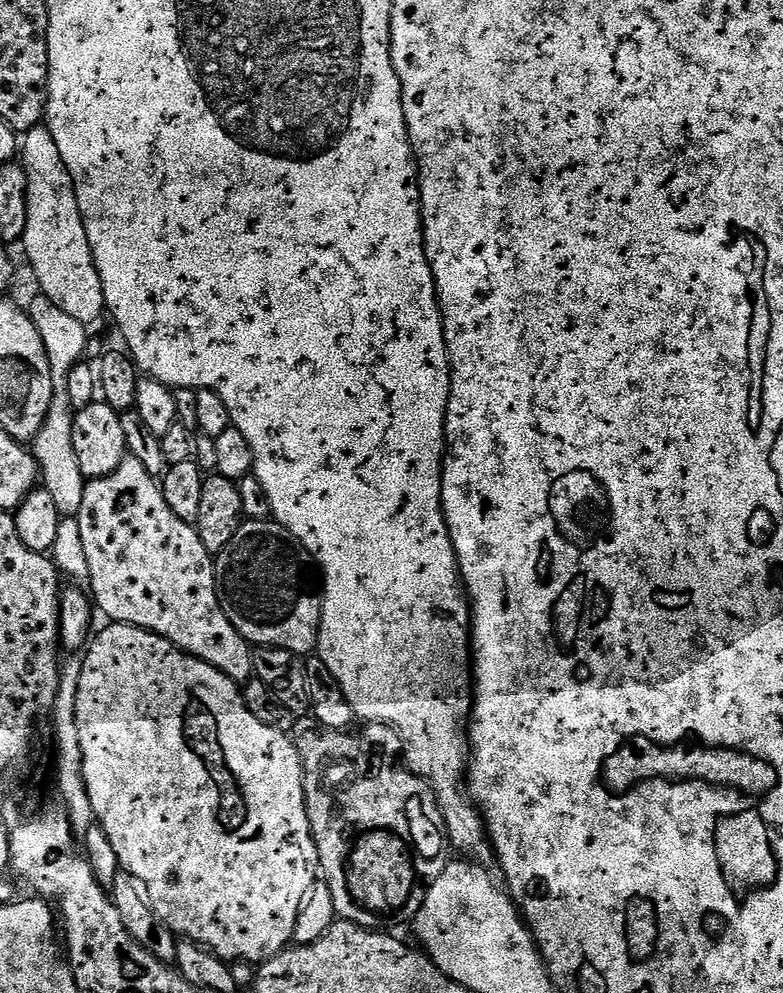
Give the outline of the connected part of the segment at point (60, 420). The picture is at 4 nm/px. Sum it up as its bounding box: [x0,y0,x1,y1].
[26,294,89,517]

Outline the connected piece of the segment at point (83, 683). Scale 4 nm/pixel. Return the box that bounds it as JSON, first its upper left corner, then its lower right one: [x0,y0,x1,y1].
[76,623,320,966]

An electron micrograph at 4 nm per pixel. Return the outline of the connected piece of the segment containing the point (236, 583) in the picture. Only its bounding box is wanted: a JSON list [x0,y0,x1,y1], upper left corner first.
[215,519,324,658]

